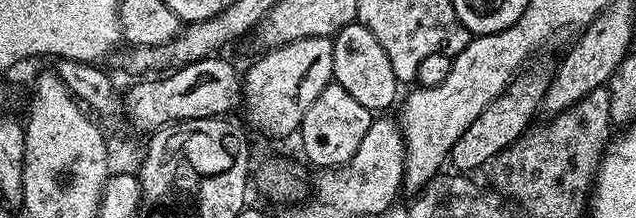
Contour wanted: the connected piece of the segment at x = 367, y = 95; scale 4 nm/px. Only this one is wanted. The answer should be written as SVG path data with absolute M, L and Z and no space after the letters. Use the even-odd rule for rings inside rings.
M360 24L345 25L334 34L332 47L332 67L334 68L334 81L357 99L364 107L371 111L386 111L386 108L397 102L400 82L392 71L392 63L388 63L388 55L384 55L384 47L376 43L372 31ZM382 109L382 110L378 110Z

